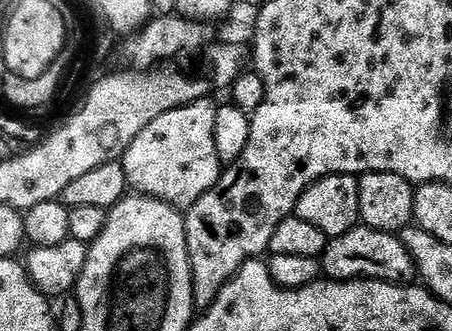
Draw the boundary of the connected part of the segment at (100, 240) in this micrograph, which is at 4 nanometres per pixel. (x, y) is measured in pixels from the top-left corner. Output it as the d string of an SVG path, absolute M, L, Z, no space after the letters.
M126 194L121 202L108 208L99 237L88 244L89 252L85 261L87 271L109 271L117 257L133 245L161 245L161 249L169 255L171 271L175 271L175 285L179 287L179 291L185 291L185 307L175 307L175 311L187 311L187 305L195 305L185 215L178 208L165 203L162 199L153 199L150 195Z

